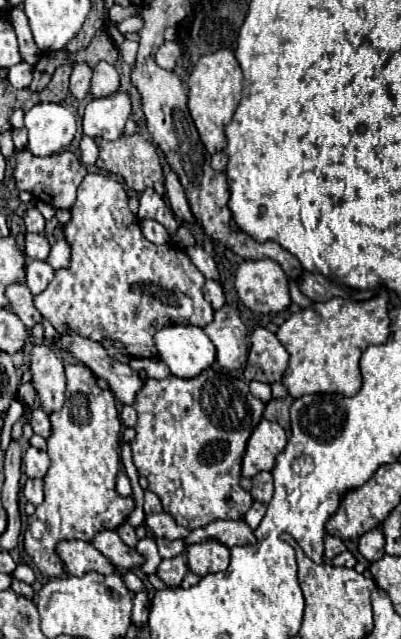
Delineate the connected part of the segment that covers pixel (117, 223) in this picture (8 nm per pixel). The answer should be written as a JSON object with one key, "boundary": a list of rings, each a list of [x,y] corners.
{"boundary":[[[89,173],[77,191],[77,201],[71,207],[71,221],[63,225],[65,241],[71,245],[71,263],[67,269],[55,271],[55,277],[45,291],[33,295],[37,311],[59,331],[71,329],[81,337],[101,341],[111,339],[125,345],[131,357],[157,357],[153,335],[169,325],[205,327],[213,321],[213,307],[203,299],[205,277],[189,261],[185,251],[173,245],[155,245],[147,241],[139,229],[137,217],[129,211],[129,197],[123,185],[101,173]]]}

